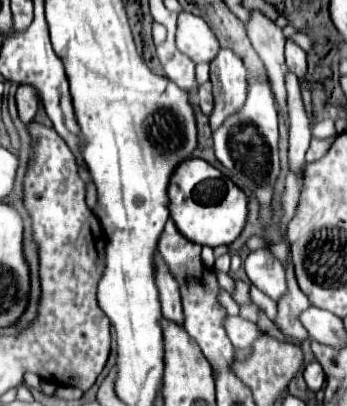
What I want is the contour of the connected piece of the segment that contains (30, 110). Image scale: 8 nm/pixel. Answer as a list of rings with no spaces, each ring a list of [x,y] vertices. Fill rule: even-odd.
[[[19,85],[19,89],[17,89],[17,109],[19,109],[19,117],[21,117],[23,123],[31,123],[31,119],[35,117],[37,109],[39,109],[39,101],[41,101],[41,95],[35,87]]]

